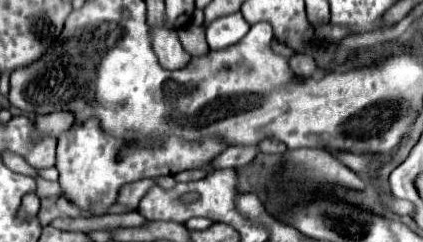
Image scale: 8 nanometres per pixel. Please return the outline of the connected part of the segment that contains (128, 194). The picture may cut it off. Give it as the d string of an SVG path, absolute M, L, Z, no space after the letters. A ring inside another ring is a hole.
M141 179L141 181L135 181L135 183L129 183L121 189L119 193L119 203L127 205L130 211L136 210L140 200L145 197L145 193L155 185L153 179Z

